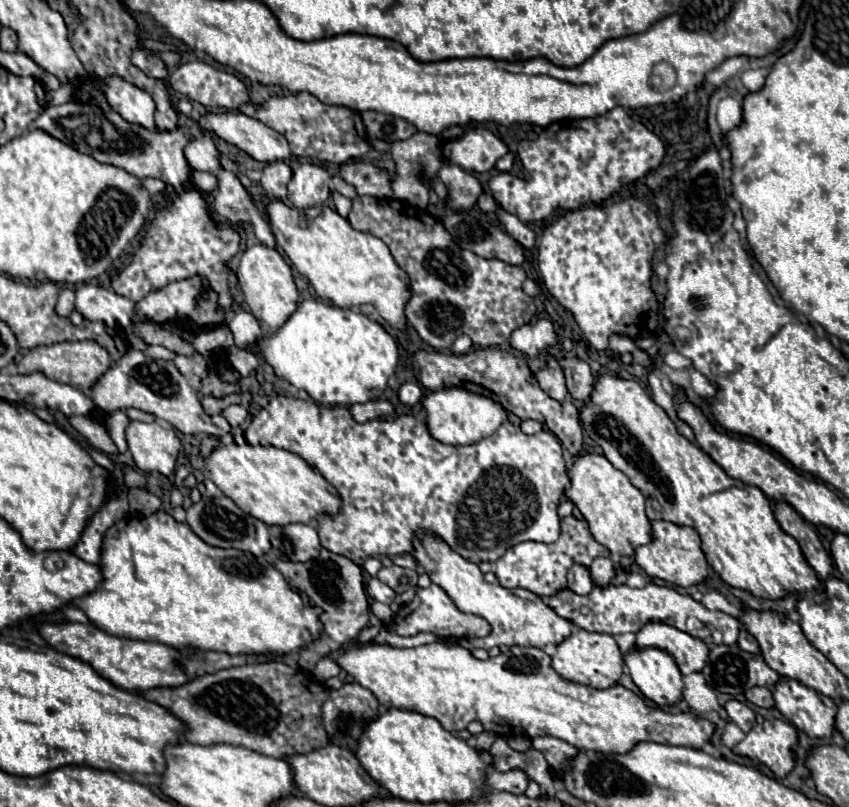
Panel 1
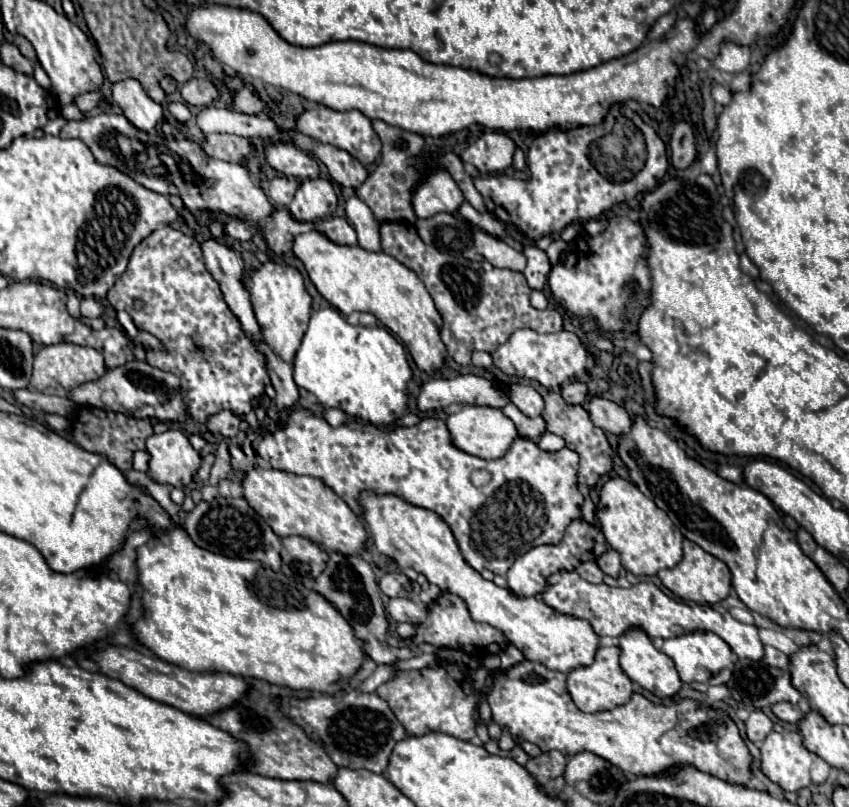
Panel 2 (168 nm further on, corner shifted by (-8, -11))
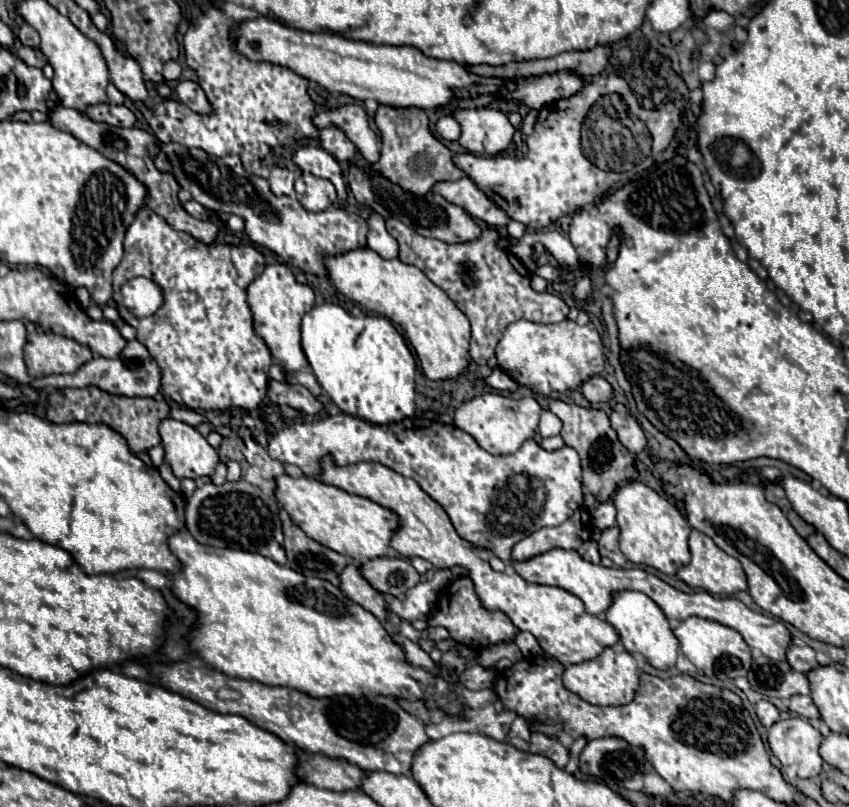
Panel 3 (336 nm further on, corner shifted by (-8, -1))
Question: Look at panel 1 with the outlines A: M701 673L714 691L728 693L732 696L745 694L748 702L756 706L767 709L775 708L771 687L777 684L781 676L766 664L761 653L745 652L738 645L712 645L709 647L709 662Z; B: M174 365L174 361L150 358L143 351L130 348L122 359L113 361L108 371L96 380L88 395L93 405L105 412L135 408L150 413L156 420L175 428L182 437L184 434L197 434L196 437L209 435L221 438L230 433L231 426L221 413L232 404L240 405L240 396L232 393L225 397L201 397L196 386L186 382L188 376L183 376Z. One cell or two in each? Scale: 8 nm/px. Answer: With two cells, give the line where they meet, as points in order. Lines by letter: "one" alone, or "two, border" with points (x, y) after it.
A: two, border (770, 687), (755, 685), (750, 687), (745, 693)
B: two, border (200, 396), (199, 403), (208, 414), (220, 415)

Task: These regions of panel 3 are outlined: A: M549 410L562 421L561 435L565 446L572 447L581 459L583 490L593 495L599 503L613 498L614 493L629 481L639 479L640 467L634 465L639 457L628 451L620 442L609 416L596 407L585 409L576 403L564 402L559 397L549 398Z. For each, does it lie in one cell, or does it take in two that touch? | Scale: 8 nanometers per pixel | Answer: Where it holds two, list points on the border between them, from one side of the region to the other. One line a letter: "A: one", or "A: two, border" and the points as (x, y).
A: one

